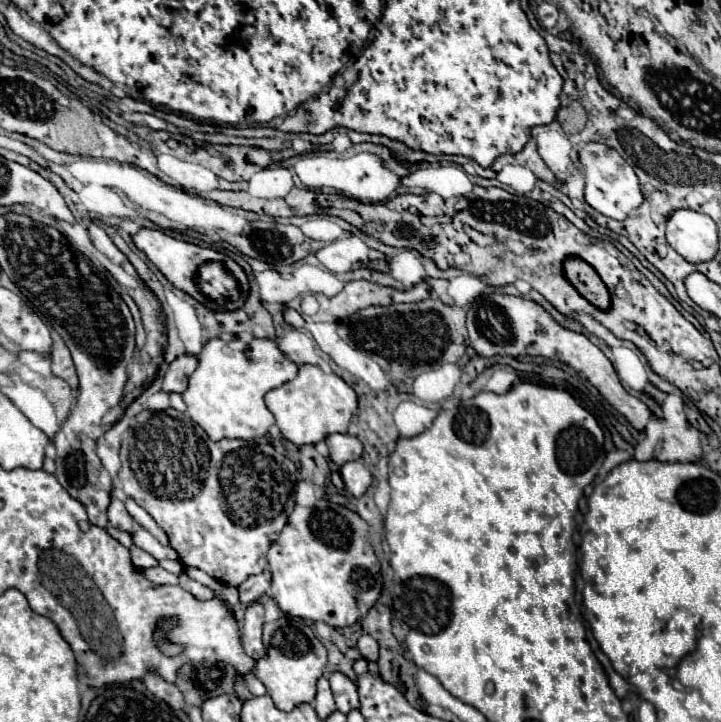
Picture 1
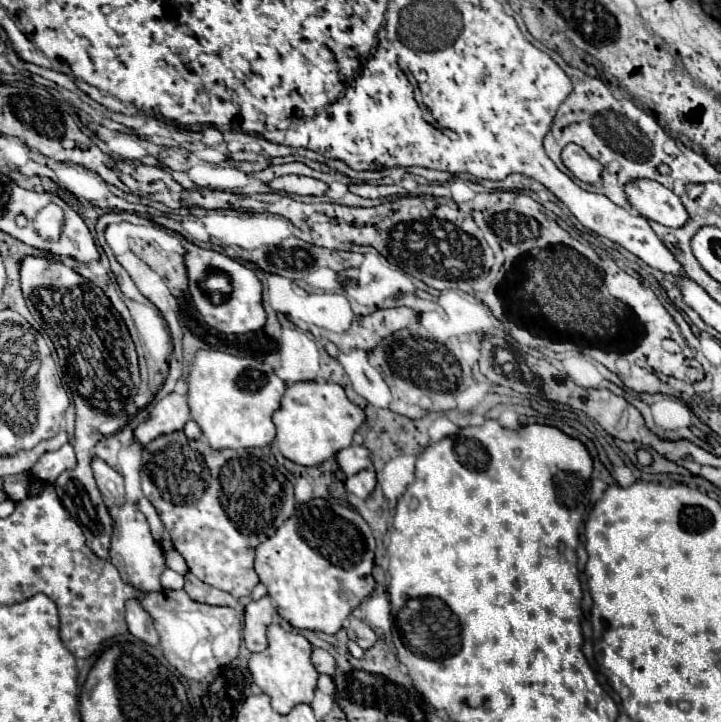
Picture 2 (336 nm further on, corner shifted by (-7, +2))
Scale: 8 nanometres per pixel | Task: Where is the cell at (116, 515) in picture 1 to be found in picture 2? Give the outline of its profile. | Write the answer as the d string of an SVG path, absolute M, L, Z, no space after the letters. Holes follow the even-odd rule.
M102 459L92 461L92 471L98 483L100 493L104 495L104 501L108 507L120 507L126 503L124 497L124 477L116 473L110 465L106 465Z

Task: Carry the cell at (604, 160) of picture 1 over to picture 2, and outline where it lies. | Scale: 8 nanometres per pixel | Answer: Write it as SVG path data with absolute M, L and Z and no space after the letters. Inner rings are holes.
M570 143L562 151L562 161L566 169L584 183L598 183L602 179L602 163L590 157L580 145Z

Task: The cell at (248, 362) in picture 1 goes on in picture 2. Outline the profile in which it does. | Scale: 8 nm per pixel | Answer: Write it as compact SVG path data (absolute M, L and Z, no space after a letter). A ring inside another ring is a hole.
M196 351L196 359L188 375L188 405L192 419L200 425L204 437L214 449L240 449L240 447L264 447L274 441L276 427L272 423L272 413L280 407L280 397L286 383L274 373L274 369L252 357L236 357L222 351Z

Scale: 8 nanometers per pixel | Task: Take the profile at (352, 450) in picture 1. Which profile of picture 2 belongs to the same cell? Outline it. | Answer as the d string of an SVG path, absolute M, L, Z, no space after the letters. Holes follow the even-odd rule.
M350 445L342 451L336 453L336 461L340 465L340 469L350 477L356 475L358 471L366 469L372 465L370 461L370 451L364 445Z

